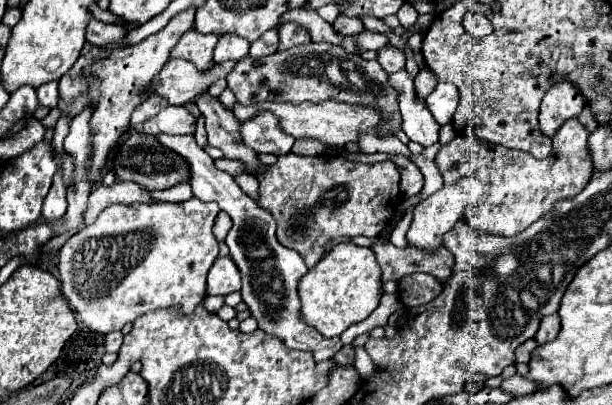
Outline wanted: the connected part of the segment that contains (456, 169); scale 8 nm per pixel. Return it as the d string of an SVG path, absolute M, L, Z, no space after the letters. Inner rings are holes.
M578 118L566 120L554 134L554 146L548 158L538 160L526 152L504 150L500 158L494 158L494 144L482 142L480 138L456 136L452 142L440 148L436 164L446 184L454 184L462 176L478 176L488 184L486 202L468 212L468 222L476 232L514 236L538 220L546 210L558 202L558 198L570 198L586 186L594 172L592 156L588 150L588 130Z

